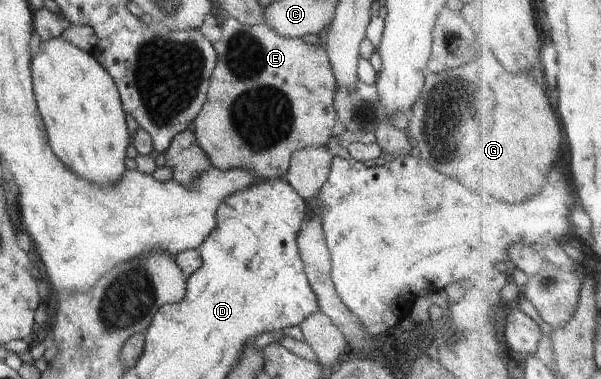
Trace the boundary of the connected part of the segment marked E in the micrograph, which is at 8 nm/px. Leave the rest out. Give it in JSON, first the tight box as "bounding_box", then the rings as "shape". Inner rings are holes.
{"bounding_box":[193,17,337,179],"shape":[[[234,17],[224,18],[221,26],[221,39],[213,43],[217,54],[217,61],[212,71],[209,89],[207,90],[207,99],[202,105],[200,112],[193,120],[195,122],[194,134],[198,146],[207,154],[211,166],[218,170],[227,171],[230,169],[246,169],[252,171],[258,179],[282,178],[287,173],[291,156],[299,150],[306,147],[321,147],[328,144],[330,138],[334,136],[337,128],[337,114],[335,111],[335,90],[336,82],[327,52],[323,44],[306,44],[302,37],[288,38],[278,34],[272,27],[260,23],[257,25],[243,25]]]}

